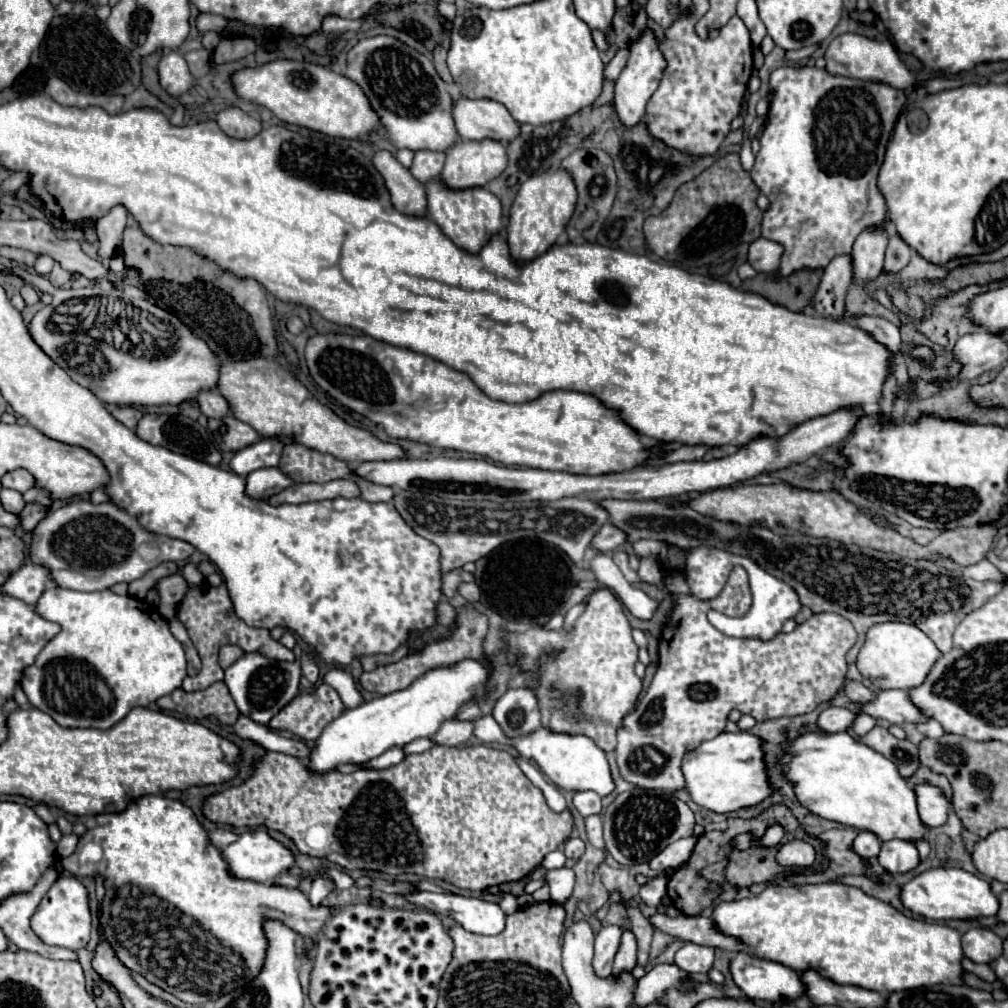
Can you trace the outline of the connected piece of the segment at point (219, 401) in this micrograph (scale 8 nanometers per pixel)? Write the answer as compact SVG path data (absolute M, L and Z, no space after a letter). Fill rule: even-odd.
M202 390L196 396L196 402L198 402L200 412L208 418L222 418L222 416L230 414L230 408L226 406L226 400L216 390Z

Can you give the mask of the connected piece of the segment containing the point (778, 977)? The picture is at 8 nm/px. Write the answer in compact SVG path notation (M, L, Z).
M738 952L730 964L736 986L752 1000L766 1002L794 1002L806 994L806 984L796 970L778 962L750 958L746 952Z

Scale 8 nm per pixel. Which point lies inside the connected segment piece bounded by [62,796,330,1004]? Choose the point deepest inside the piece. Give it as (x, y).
(171, 912)

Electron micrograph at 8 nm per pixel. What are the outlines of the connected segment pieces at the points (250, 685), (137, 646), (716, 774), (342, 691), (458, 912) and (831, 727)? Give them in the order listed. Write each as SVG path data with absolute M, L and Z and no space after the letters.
M244 654L238 662L226 668L226 686L240 710L240 714L252 718L258 724L268 726L272 716L276 716L282 706L286 706L296 694L300 686L300 662L280 662L266 658L262 654Z
M48 586L44 590L44 594L40 596L40 600L36 602L36 612L50 622L56 622L60 626L60 632L40 650L40 654L36 656L34 664L26 666L20 678L20 688L24 690L24 694L28 696L30 704L42 712L46 712L48 716L52 716L54 722L58 722L60 726L66 728L100 728L106 730L110 726L114 726L116 722L120 722L132 708L136 706L152 706L160 696L174 692L176 688L182 686L182 680L186 678L186 658L184 658L184 648L182 644L172 636L168 622L158 614L156 606L146 604L144 600L138 600L134 596L118 596L112 590L102 590L102 592L76 592L76 590L66 590L60 586Z
M722 732L714 740L686 750L682 760L686 792L698 806L718 814L728 814L744 806L754 806L772 794L762 756L764 752L760 750L758 736L748 732Z
M334 666L334 668L328 670L324 676L320 676L320 682L332 686L332 688L338 692L338 696L340 696L340 700L342 700L342 704L344 704L346 708L354 708L354 706L360 706L360 704L364 702L362 692L358 690L352 674L346 672L344 668Z
M418 892L406 896L412 904L422 906L430 912L438 912L442 916L454 918L468 932L494 936L500 934L506 926L506 914L500 906L478 900L474 896L462 894L434 894L434 892Z
M828 706L820 716L816 726L824 732L838 732L838 730L848 730L852 726L856 718L856 712L848 710L848 708L836 708L836 706Z

